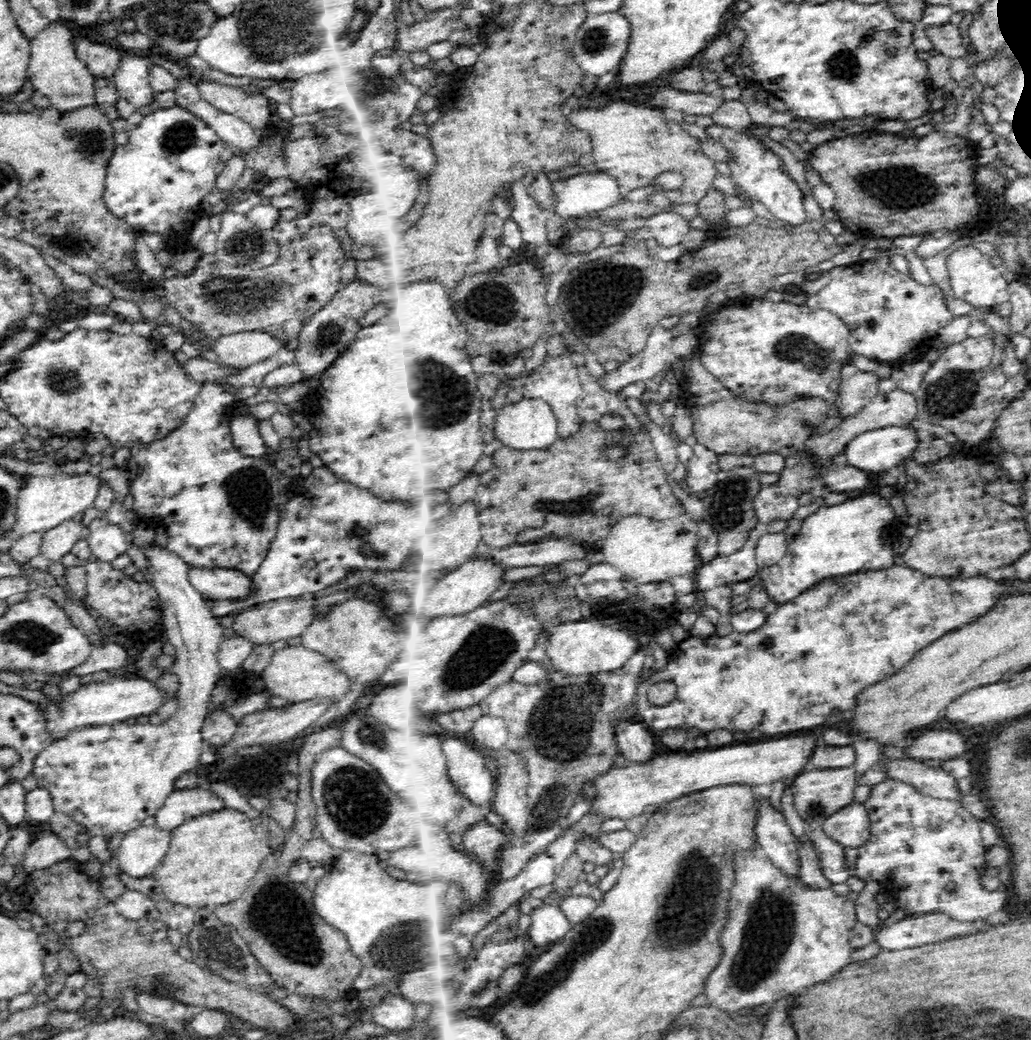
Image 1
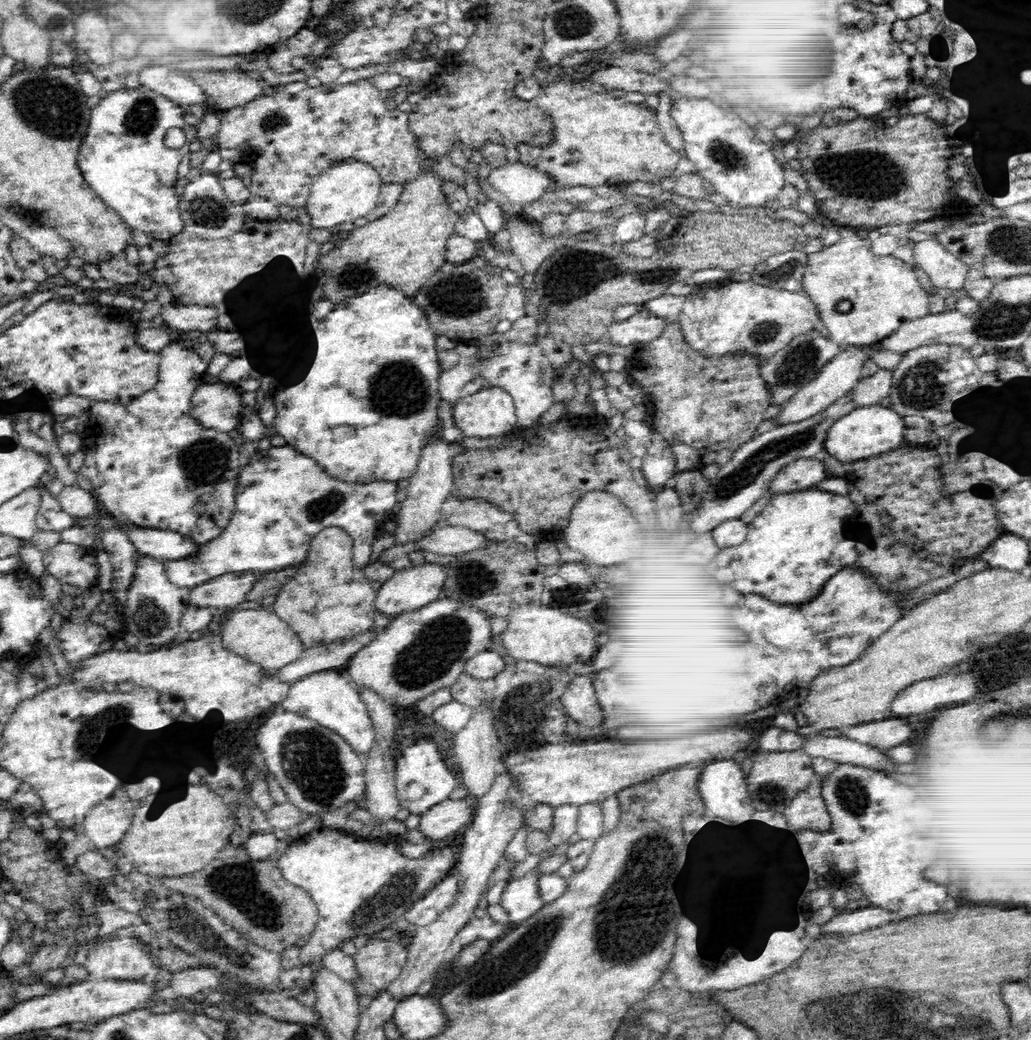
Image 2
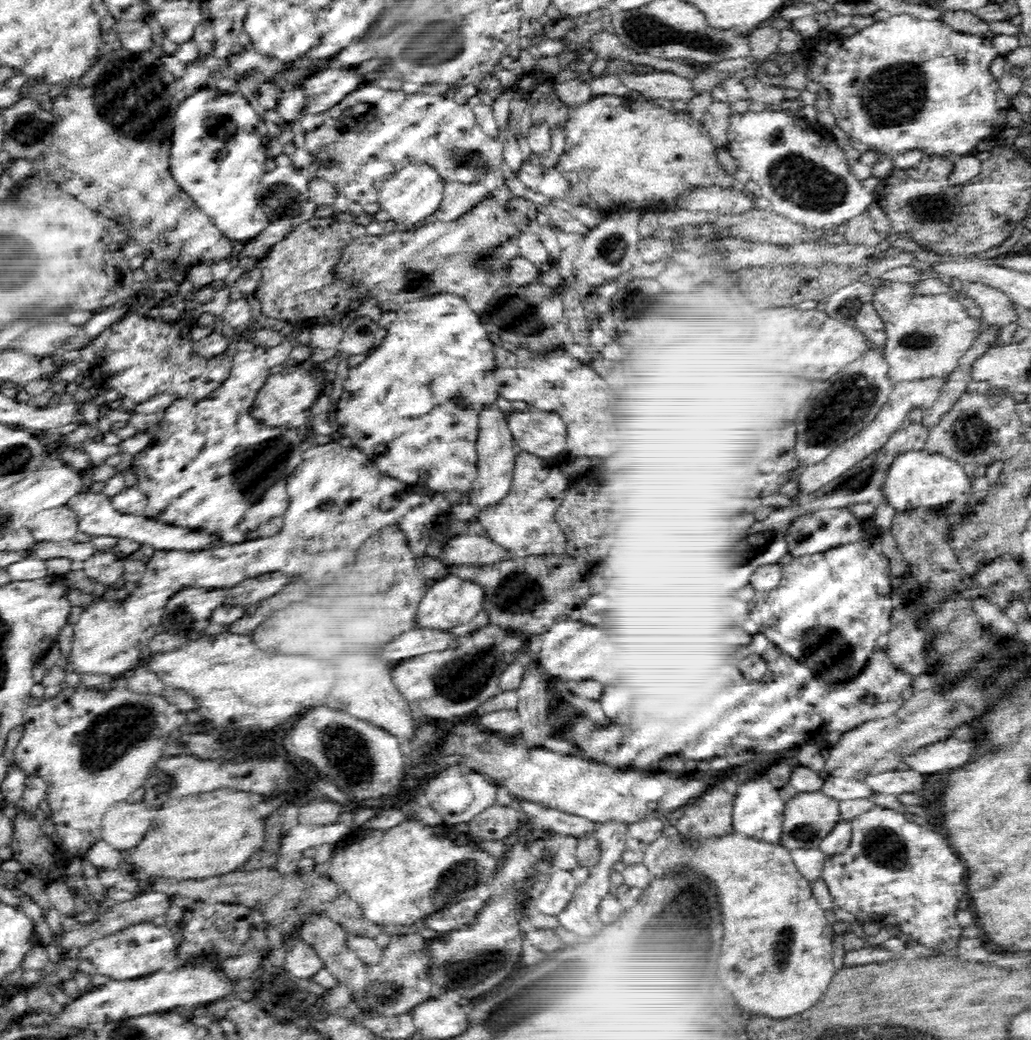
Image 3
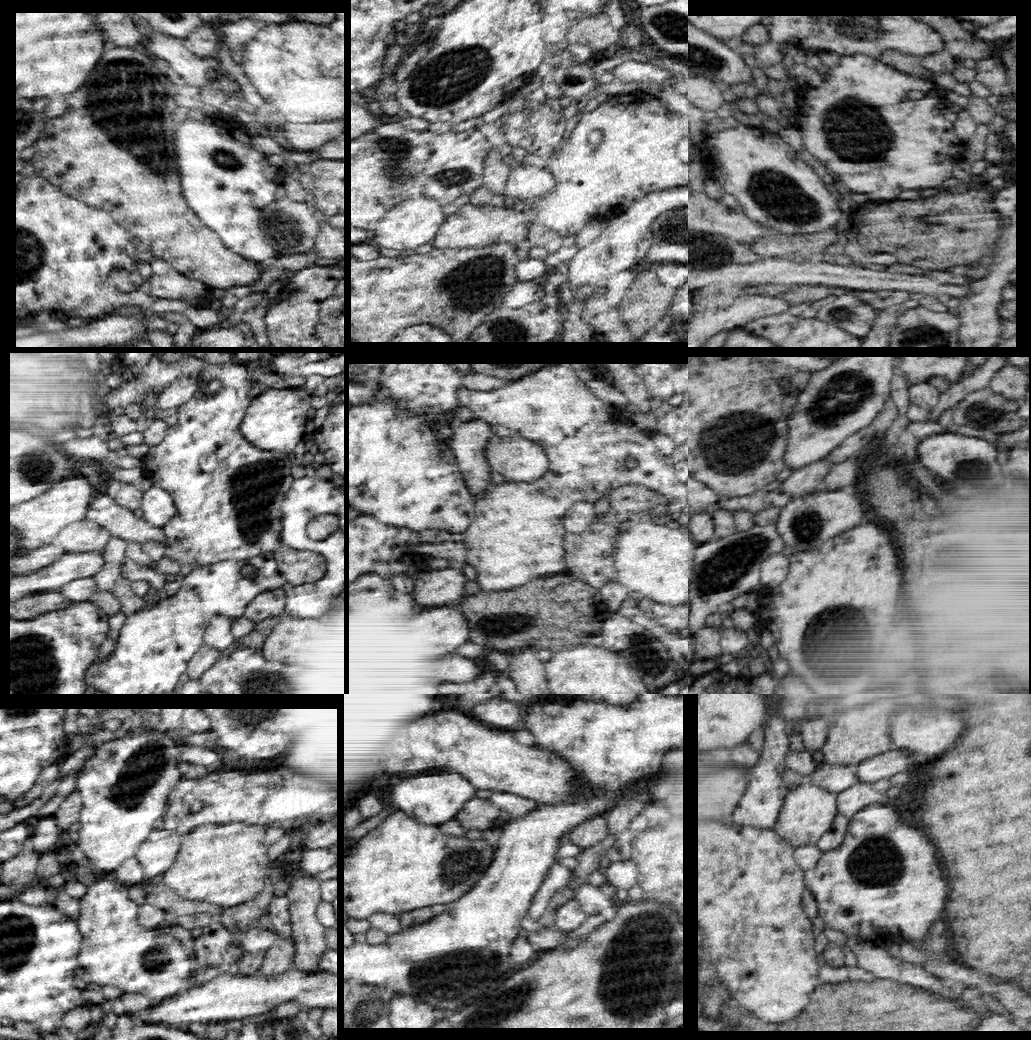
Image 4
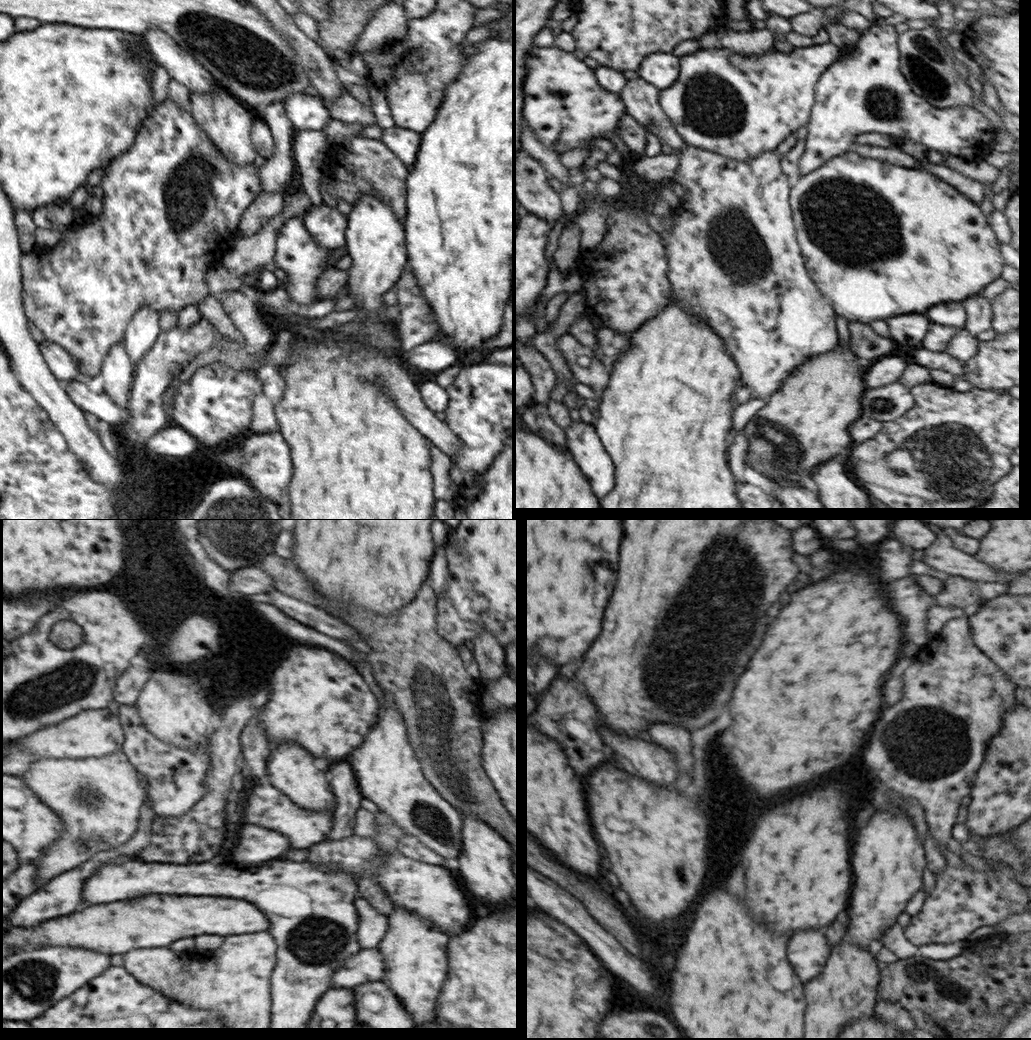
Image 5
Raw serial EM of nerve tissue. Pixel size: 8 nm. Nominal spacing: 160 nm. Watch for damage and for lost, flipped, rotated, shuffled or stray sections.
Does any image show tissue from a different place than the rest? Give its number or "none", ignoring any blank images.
5

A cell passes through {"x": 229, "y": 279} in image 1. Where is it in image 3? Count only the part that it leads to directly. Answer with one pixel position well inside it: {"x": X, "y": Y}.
{"x": 297, "y": 282}

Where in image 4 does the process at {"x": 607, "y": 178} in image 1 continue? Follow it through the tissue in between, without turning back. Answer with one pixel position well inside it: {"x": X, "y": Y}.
{"x": 522, "y": 182}

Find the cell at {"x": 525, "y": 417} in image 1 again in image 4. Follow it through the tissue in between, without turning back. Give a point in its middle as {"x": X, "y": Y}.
{"x": 516, "y": 459}

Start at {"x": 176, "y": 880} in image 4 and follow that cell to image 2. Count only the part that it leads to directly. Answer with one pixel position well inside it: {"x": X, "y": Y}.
{"x": 176, "y": 833}

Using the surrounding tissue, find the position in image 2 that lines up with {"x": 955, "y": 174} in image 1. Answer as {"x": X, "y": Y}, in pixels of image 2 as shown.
{"x": 924, "y": 162}

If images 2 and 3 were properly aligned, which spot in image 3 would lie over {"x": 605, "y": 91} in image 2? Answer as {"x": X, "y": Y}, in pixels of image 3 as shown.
{"x": 664, "y": 103}

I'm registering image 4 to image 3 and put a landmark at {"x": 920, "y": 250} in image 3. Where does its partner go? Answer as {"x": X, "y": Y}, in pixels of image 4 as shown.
{"x": 896, "y": 268}

